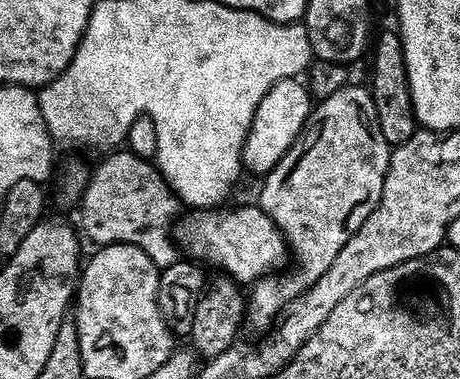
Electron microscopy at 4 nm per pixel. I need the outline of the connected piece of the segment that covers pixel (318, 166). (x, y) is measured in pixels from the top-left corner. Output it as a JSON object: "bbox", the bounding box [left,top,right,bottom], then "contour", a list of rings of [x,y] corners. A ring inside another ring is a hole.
{"bbox":[246,82,391,334],"contour":[[[350,82],[344,88],[335,90],[335,94],[312,109],[309,120],[302,126],[294,144],[283,154],[282,160],[263,176],[265,185],[261,188],[259,203],[285,235],[285,243],[289,245],[291,253],[291,267],[280,274],[264,276],[248,289],[246,329],[250,328],[257,334],[268,332],[289,303],[299,298],[299,294],[307,291],[323,274],[327,274],[327,266],[331,266],[339,250],[347,246],[347,238],[351,238],[351,234],[355,234],[355,230],[367,222],[371,210],[375,210],[383,194],[391,145],[387,138],[383,138],[383,130],[379,130],[379,114],[370,111],[372,106],[373,94],[368,87],[360,88],[356,82]]]}

